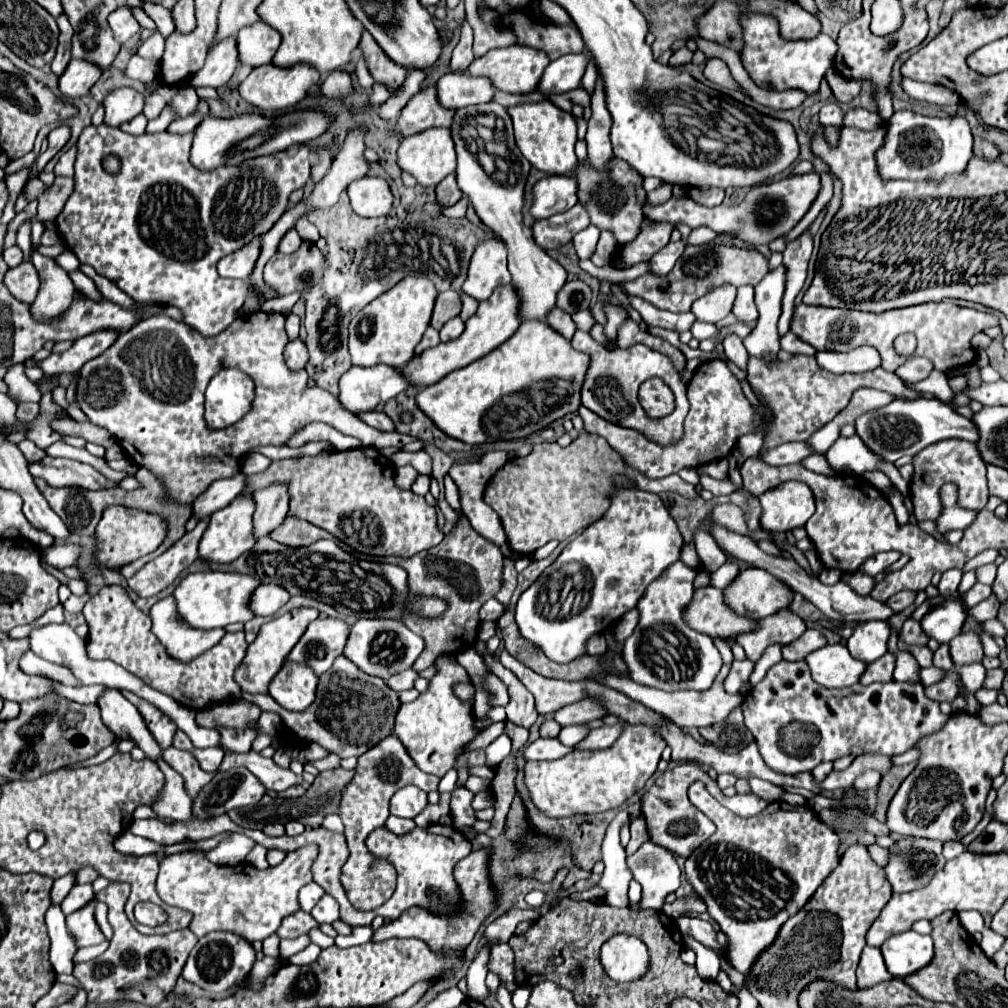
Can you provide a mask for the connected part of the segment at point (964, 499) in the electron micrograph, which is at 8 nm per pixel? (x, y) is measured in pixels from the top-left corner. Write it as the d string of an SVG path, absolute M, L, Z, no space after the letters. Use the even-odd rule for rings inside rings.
M942 440L938 444L926 446L926 450L916 454L913 461L914 475L912 478L912 502L916 520L938 520L942 514L940 488L948 482L958 486L958 506L970 510L982 510L988 500L986 486L986 464L980 456L980 450L974 442L966 440Z

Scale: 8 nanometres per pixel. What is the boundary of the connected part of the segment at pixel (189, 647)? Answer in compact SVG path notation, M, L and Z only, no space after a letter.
M166 596L150 608L152 632L166 648L168 656L178 662L190 662L202 652L210 650L226 632L224 628L214 630L194 630L178 618L174 610L174 598Z

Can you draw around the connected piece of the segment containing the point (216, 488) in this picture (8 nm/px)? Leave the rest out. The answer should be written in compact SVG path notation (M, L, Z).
M236 474L234 478L224 478L214 482L204 494L200 494L194 502L192 502L192 516L196 516L198 520L210 518L214 512L218 512L222 506L228 506L240 492L244 486L244 474Z

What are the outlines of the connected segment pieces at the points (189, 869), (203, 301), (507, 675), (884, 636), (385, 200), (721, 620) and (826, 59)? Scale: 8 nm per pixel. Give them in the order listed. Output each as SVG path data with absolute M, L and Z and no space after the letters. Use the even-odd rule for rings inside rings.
M304 844L302 848L288 852L278 866L258 870L246 862L236 866L216 866L200 852L182 852L168 856L160 864L156 892L164 904L192 914L188 928L198 938L216 930L228 930L248 942L256 942L272 936L282 918L300 908L298 890L312 882L312 864L316 856L318 846Z
M106 124L102 126L88 126L82 130L80 138L78 138L78 158L76 158L76 176L74 176L74 192L68 198L68 202L64 204L62 212L56 218L56 230L62 238L62 242L66 244L68 250L72 250L78 260L82 264L90 264L100 276L106 276L108 280L112 280L116 286L125 291L128 296L132 296L136 302L156 302L156 304L164 304L164 306L176 306L184 312L186 316L186 324L194 326L194 330L200 330L200 334L206 336L214 336L220 330L224 330L226 326L230 326L234 322L234 310L238 310L244 304L246 298L246 290L248 284L244 280L232 280L232 278L222 278L220 284L220 276L216 272L216 264L220 258L224 258L226 254L242 248L246 242L250 242L254 236L268 232L276 220L286 212L288 206L288 196L292 190L302 188L310 176L310 162L308 162L308 146L300 146L300 150L290 156L286 152L274 154L274 156L262 156L262 158L252 158L250 162L242 162L242 166L222 166L218 170L212 172L202 172L202 170L194 170L194 166L190 166L188 162L188 154L190 154L190 134L178 136L178 134L168 134L168 132L158 132L158 134L142 134L142 136L130 136L128 132L122 132L120 128L110 128ZM106 154L118 154L122 160L122 170L118 174L108 174L102 168L102 158Z
M484 656L484 660L486 660L486 666L492 670L492 674L496 674L508 688L508 694L510 694L510 700L506 704L508 720L518 726L530 728L538 718L532 692L518 680L518 676L514 672L510 672L500 662L496 662L494 656Z
M864 622L854 628L848 640L848 650L852 658L862 662L874 662L886 654L890 628L886 622Z
M364 176L352 182L348 186L348 196L354 212L368 218L386 216L394 200L388 182L384 178L372 178L372 176Z
M702 586L694 590L692 600L682 610L682 618L692 630L708 634L712 638L718 638L718 636L736 638L736 634L754 630L756 626L756 620L734 614L722 602L722 590L712 586Z
M744 14L742 26L744 26L742 64L748 70L750 78L760 88L766 88L770 84L778 92L788 90L788 88L800 88L812 94L818 90L824 74L834 66L838 44L824 32L820 32L814 40L790 42L790 40L780 38L776 18L770 18L764 14Z

